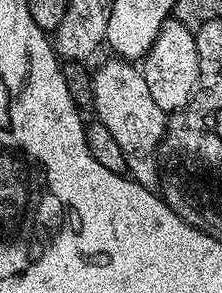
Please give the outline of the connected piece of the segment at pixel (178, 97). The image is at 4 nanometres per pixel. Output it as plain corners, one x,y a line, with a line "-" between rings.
174,17
167,19
141,61
141,72
155,105
167,115
184,110
200,84
201,55
198,53
196,32

